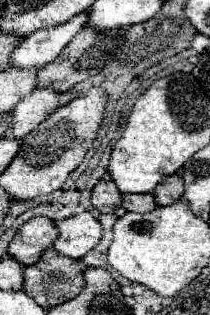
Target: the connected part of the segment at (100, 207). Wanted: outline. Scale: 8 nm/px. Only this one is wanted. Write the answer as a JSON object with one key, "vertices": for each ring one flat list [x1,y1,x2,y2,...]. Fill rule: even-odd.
{"vertices":[[100,180,90,194,90,202,98,212,114,212,120,206,120,190,112,180]]}

